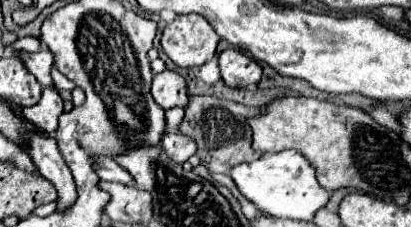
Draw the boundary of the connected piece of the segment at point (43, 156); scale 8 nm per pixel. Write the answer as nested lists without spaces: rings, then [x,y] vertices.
[[[31,134],[27,142],[31,142],[31,152],[27,154],[35,162],[39,174],[43,174],[59,192],[57,210],[69,208],[75,202],[77,192],[75,192],[71,170],[63,162],[63,156],[59,154],[55,138],[47,134]]]

